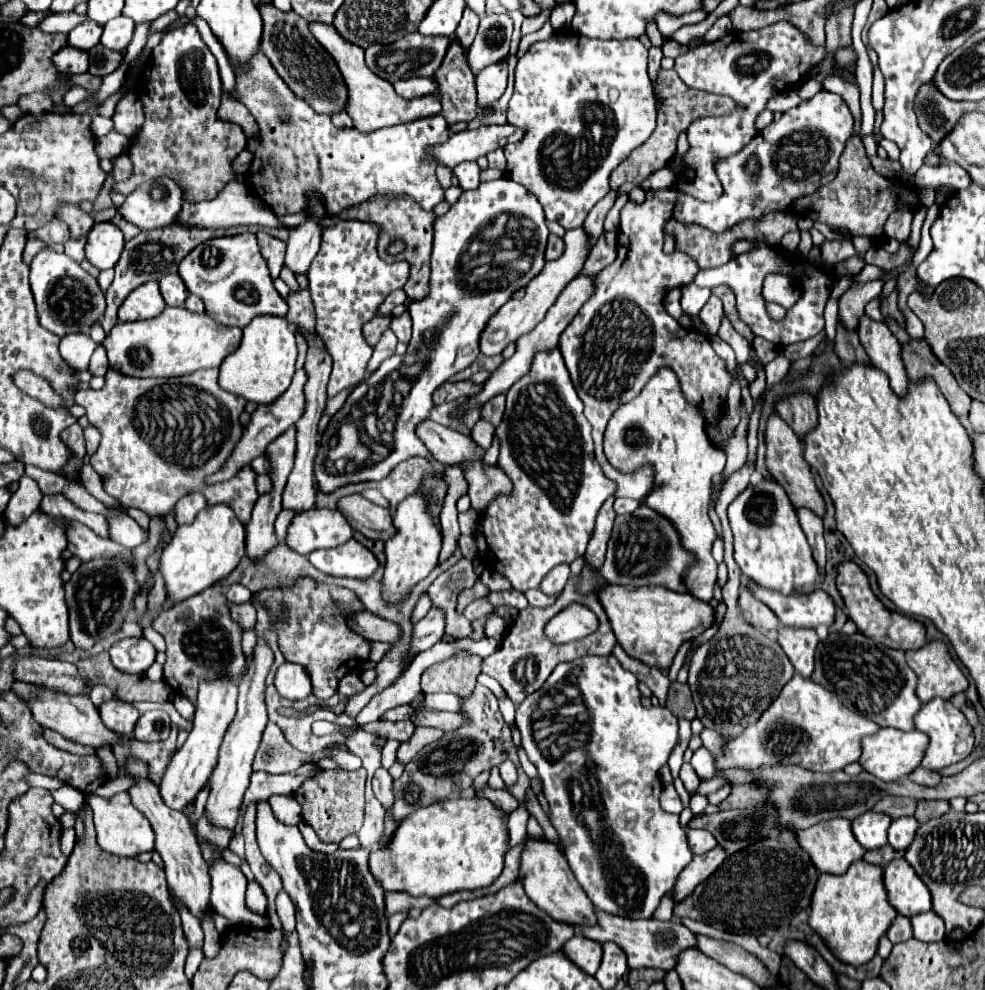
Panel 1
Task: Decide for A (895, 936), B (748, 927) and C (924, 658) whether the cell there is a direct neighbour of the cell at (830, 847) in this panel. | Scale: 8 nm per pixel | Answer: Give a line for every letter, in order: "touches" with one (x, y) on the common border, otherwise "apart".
A: apart
B: touches (806, 851)
C: apart

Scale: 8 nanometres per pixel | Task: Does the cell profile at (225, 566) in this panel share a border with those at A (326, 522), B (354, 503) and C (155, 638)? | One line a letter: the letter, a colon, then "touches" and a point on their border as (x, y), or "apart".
A: apart
B: apart
C: apart

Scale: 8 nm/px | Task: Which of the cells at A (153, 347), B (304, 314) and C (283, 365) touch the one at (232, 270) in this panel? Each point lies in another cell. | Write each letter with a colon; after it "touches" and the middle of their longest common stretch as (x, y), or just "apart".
A: touches (219, 323)
B: touches (288, 308)
C: touches (263, 314)

